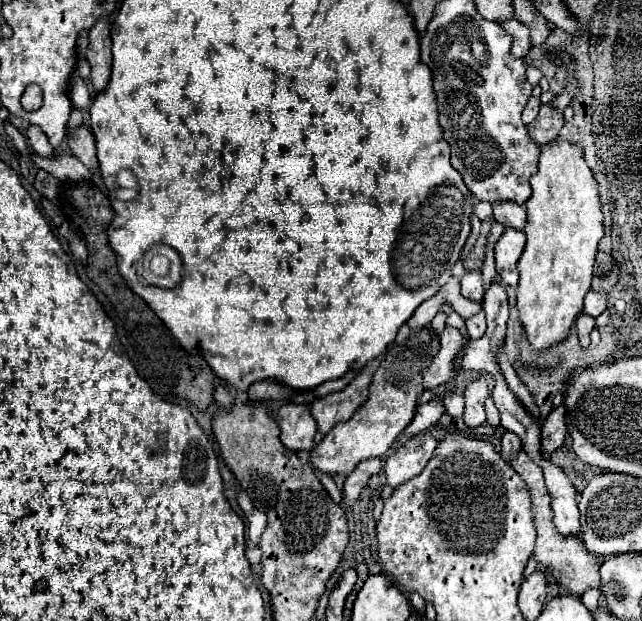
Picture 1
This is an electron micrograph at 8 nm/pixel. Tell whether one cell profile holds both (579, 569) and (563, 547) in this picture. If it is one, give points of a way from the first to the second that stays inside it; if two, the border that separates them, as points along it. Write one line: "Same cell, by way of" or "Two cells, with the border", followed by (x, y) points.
Same cell, by way of (572, 555)

